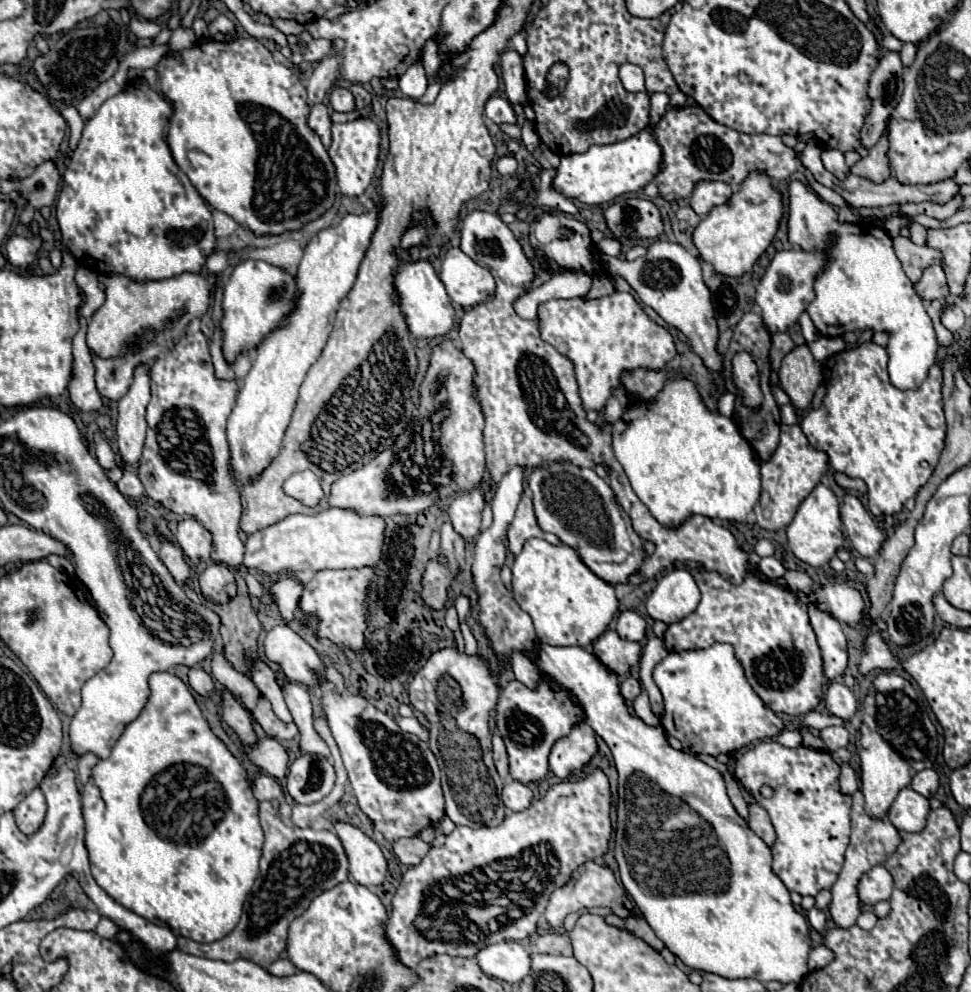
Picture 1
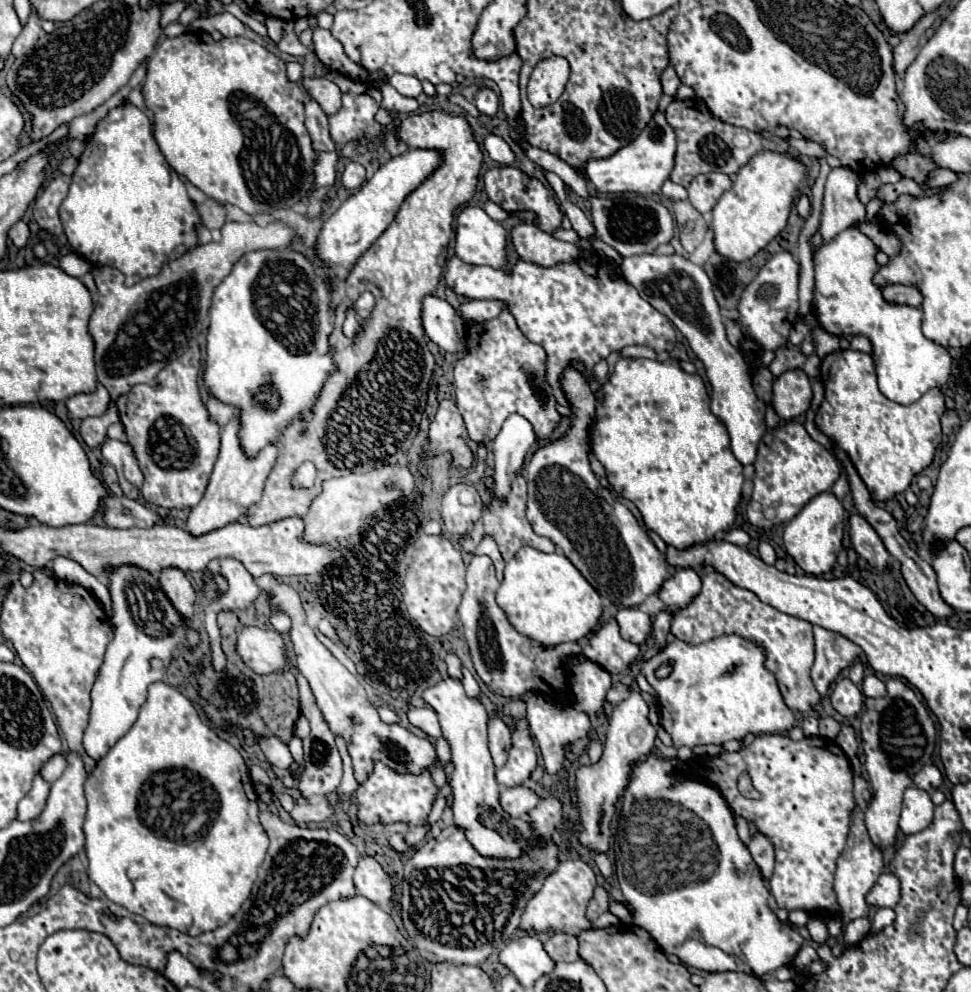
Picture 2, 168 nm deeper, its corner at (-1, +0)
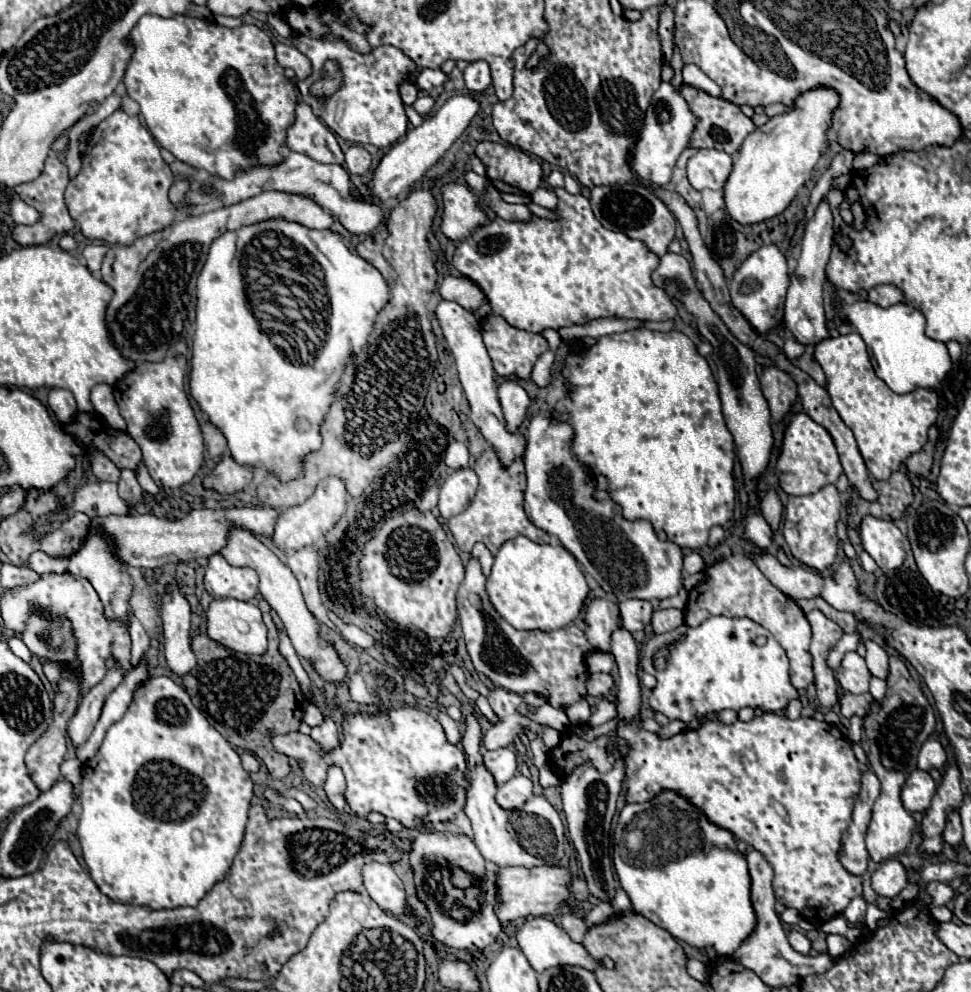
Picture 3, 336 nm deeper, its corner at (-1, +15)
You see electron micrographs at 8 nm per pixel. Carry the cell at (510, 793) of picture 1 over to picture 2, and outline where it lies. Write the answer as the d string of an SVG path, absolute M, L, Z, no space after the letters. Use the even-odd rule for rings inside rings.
M523 785L501 789L501 807L511 817L525 817L537 803L539 803L539 797L535 795L535 791Z

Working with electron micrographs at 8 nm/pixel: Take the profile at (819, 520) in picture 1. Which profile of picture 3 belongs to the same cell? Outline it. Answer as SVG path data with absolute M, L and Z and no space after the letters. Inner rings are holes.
M825 486L819 492L807 496L789 496L783 520L783 536L793 558L797 558L801 564L817 572L827 570L835 562L839 548L836 527L839 510L841 510L841 498L835 486Z

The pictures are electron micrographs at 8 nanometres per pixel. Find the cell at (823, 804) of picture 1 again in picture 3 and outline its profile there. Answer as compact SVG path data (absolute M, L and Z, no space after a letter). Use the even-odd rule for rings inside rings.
M763 712L751 722L707 722L699 730L685 730L671 738L661 738L659 734L647 732L637 724L627 724L617 728L617 732L603 734L589 742L579 736L579 730L587 730L587 724L569 724L561 734L561 742L549 750L549 762L561 776L571 774L581 764L591 764L599 772L609 772L613 768L613 760L623 758L627 768L627 804L649 802L663 790L677 792L687 798L707 816L711 824L729 830L735 842L743 840L763 854L775 872L775 900L797 910L799 916L811 924L821 926L833 916L839 916L855 896L861 896L861 876L855 876L841 866L839 848L841 836L851 824L853 804L861 790L861 766L863 772L869 768L855 758L851 742L837 726L829 726L827 722L817 722L813 718L789 720L787 716L779 716L775 712ZM615 736L621 736L627 742L627 752L613 748Z

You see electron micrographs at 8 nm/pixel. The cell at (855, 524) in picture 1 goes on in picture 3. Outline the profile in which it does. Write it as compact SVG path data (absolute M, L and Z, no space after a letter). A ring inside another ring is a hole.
M865 516L861 522L859 536L863 548L869 552L869 556L877 562L877 566L883 572L901 568L905 560L905 548L903 548L905 536L893 522Z

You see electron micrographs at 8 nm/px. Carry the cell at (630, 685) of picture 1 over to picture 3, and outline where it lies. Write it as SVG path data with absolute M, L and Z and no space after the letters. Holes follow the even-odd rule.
M591 674L589 680L587 680L587 692L589 696L595 696L595 698L603 698L609 694L609 690L613 688L613 678L611 674Z

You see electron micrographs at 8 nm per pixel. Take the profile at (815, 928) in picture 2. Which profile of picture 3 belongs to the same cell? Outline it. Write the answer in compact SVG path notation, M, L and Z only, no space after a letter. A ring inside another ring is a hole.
M831 934L827 936L827 946L829 946L829 954L833 958L839 958L839 956L843 956L845 952L849 952L853 948L853 944L843 940L843 936L839 938L839 936L831 936Z

